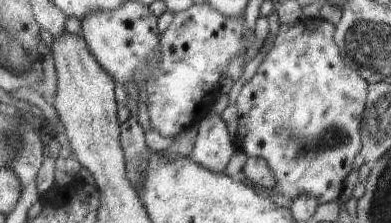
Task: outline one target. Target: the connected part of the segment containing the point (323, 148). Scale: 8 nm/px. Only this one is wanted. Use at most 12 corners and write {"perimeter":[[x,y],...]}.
{"perimeter":[[280,23],[235,103],[283,197],[341,195],[367,81],[335,25]]}

